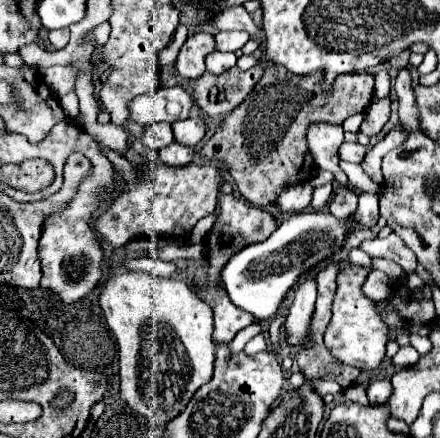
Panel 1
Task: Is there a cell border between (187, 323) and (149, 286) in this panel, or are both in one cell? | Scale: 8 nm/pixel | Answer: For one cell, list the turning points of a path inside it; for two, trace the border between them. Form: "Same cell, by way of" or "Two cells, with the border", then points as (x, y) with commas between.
Same cell, by way of (165, 310)

